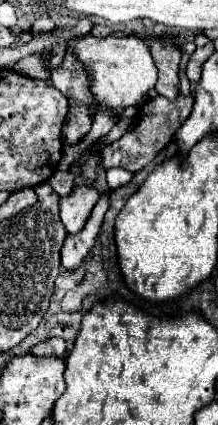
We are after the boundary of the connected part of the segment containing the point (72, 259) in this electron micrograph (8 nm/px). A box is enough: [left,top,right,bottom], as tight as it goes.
[62,203,108,273]

